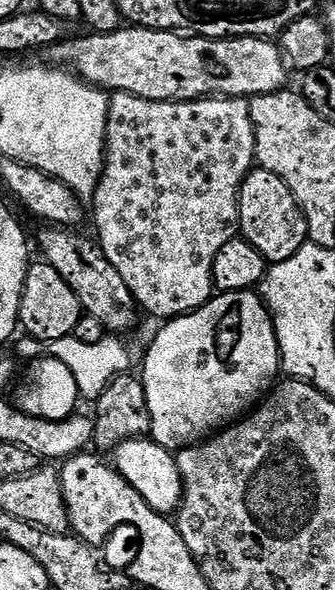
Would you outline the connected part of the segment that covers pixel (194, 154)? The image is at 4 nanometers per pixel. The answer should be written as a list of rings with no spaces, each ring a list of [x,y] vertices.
[[[113,92],[108,98],[108,122],[106,123],[106,139],[104,140],[104,174],[96,188],[94,204],[96,204],[96,233],[100,250],[114,263],[118,275],[126,279],[126,287],[134,295],[137,306],[154,317],[171,319],[183,317],[185,313],[203,307],[214,296],[212,284],[212,268],[214,259],[226,243],[238,236],[240,228],[240,188],[244,176],[253,168],[256,160],[256,136],[252,126],[250,104],[242,97],[205,97],[198,101],[151,101],[138,95]]]

